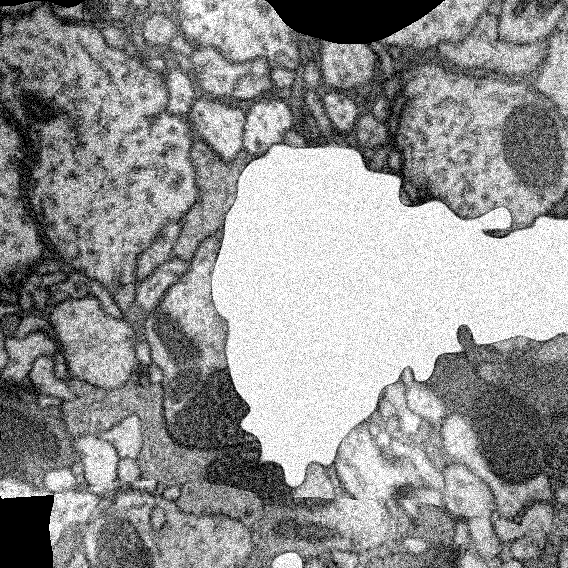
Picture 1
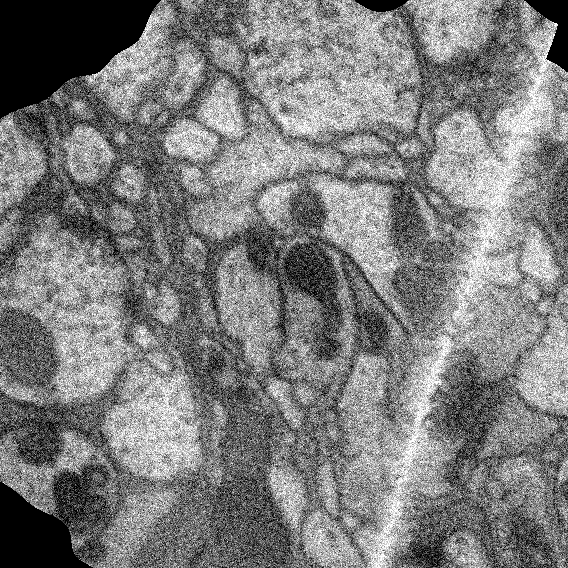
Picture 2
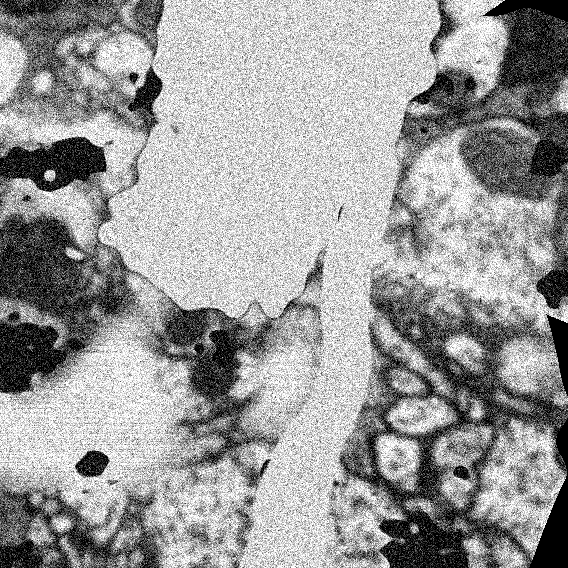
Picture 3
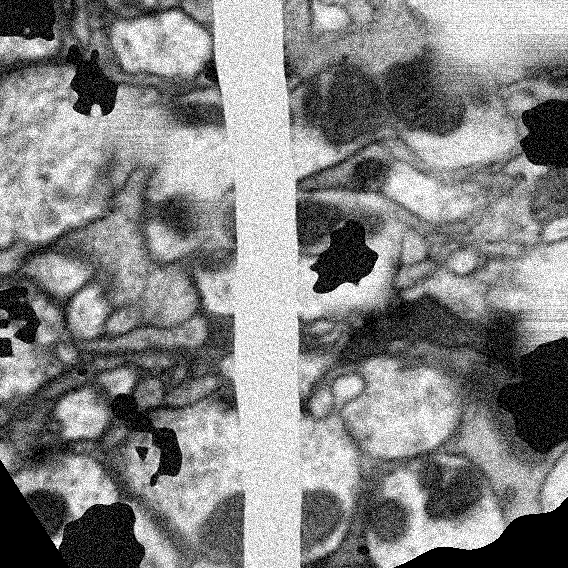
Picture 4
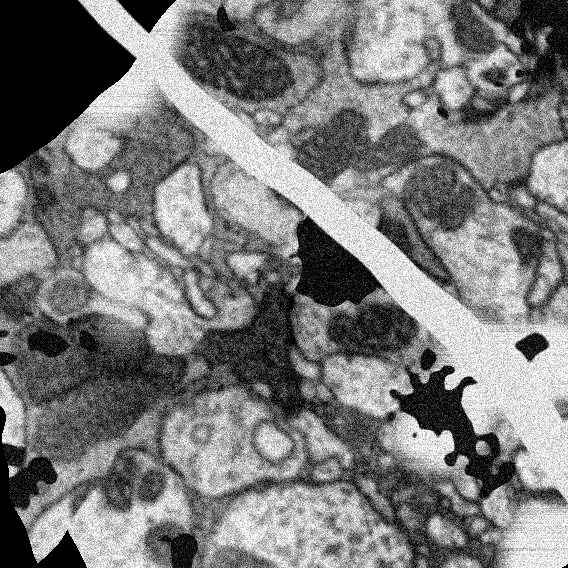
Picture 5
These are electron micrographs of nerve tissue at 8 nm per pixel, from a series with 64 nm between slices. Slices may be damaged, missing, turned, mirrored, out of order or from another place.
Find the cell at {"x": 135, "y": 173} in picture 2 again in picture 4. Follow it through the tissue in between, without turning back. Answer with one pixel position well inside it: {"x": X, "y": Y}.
{"x": 121, "y": 382}

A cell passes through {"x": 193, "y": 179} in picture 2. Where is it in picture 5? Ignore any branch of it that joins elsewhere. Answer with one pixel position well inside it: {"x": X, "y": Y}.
{"x": 464, "y": 481}

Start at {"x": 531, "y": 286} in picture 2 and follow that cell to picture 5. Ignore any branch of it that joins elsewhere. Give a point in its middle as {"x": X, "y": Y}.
{"x": 455, "y": 91}

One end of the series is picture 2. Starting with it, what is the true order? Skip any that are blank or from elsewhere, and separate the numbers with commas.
2, 1, 4, 3, 5

